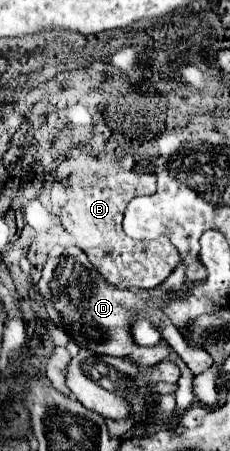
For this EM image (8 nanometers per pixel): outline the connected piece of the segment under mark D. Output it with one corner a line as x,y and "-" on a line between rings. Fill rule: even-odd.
69,247
63,255
49,257
49,261
43,267
39,291
47,303
49,317
57,323
57,327
67,331
67,335
79,347
103,355
131,357
137,365
155,365
167,359
173,353
173,349
165,343
159,343
155,347
135,345
131,337
131,325
139,319
145,319
157,329
163,321
167,321
167,315
163,313
163,293
187,293
185,265
181,263
171,273
171,277
167,277
167,281
163,281
163,285
157,285
155,289
131,291
107,285
103,277
99,277
99,271
91,265
87,255
77,247

